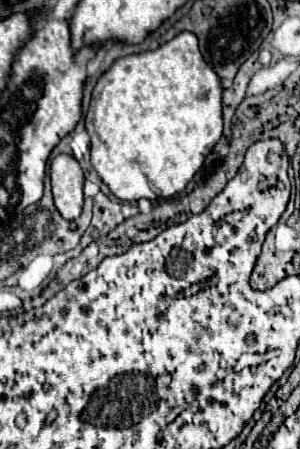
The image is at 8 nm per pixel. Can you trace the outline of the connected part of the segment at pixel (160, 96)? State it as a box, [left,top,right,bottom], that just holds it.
[85,31,223,203]

